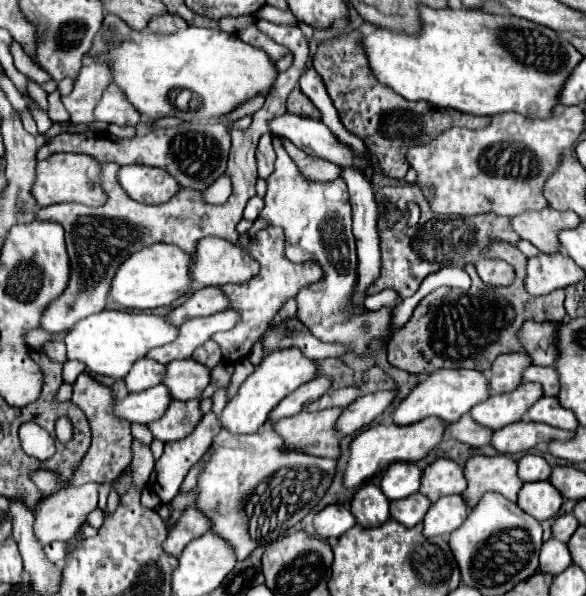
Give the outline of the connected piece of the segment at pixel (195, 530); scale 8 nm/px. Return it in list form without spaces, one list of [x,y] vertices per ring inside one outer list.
[[[192,506],[190,510],[184,512],[180,522],[168,532],[164,550],[172,556],[180,556],[184,546],[190,540],[206,534],[210,528],[212,528],[212,522],[208,522],[208,518],[204,518],[204,514],[200,514],[200,510],[196,510],[196,506]]]

